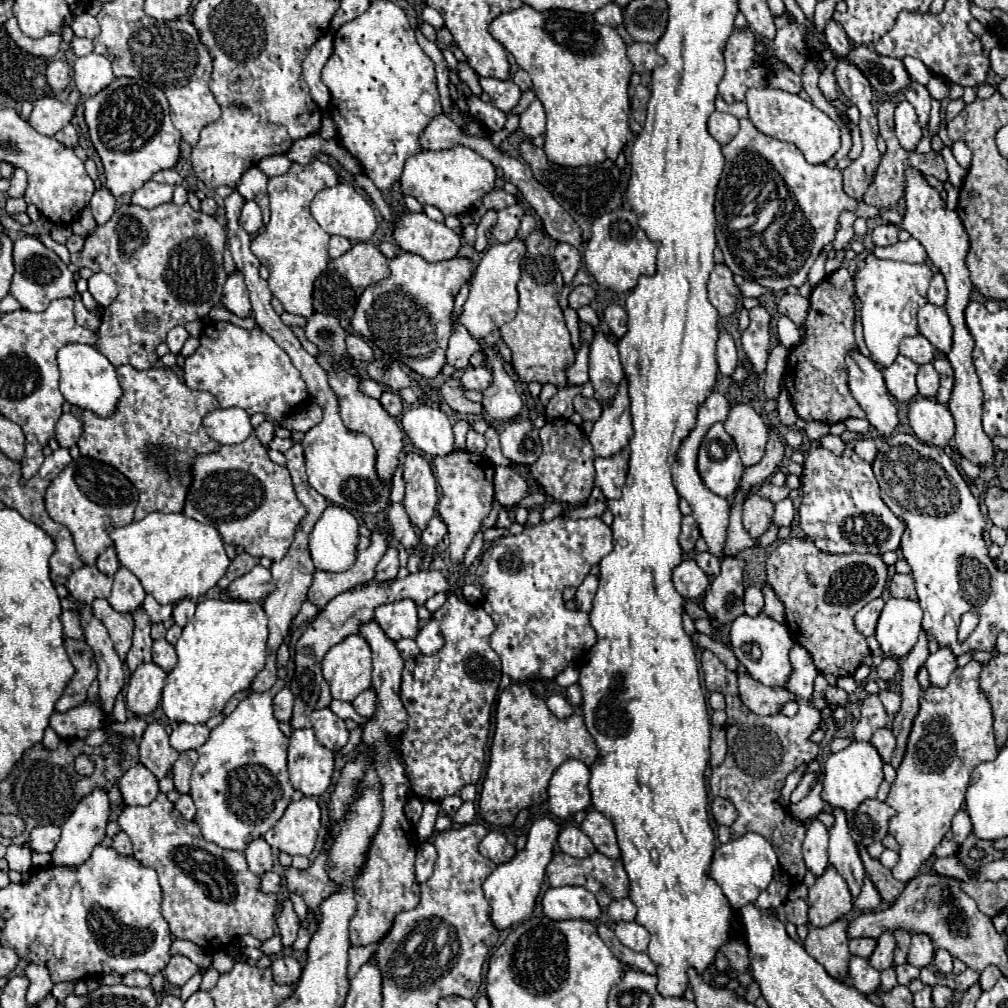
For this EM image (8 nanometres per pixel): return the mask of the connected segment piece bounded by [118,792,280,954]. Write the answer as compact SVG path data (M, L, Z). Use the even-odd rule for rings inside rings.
M164 792L156 796L156 800L150 806L144 808L122 808L122 814L118 816L120 828L130 836L134 844L134 858L154 868L160 876L162 886L162 916L166 918L170 932L176 938L190 940L204 948L208 954L216 954L222 948L226 948L236 936L252 934L260 942L272 938L274 926L276 926L276 912L280 910L280 902L276 894L264 894L260 890L260 876L248 870L246 858L242 852L236 850L224 850L212 842L206 842L202 838L202 832L196 822L182 818L182 814L176 810L176 806L168 800Z

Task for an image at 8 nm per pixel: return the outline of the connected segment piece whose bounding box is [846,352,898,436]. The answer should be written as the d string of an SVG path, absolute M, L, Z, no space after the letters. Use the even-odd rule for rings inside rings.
M850 352L846 356L846 364L852 396L866 412L866 420L880 436L890 436L898 426L898 410L890 400L882 372L860 352Z

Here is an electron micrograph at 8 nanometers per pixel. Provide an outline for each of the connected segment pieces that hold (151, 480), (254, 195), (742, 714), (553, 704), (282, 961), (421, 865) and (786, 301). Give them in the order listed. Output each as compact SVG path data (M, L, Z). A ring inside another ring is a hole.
M126 364L118 366L116 374L122 386L122 398L114 414L102 418L90 410L72 406L72 414L84 420L84 432L78 440L80 454L112 464L138 488L136 522L156 510L182 512L192 484L196 456L218 452L222 448L202 426L202 418L218 410L220 404L210 392L190 390L170 368L164 366L140 372Z
M252 166L248 172L244 172L240 184L238 184L238 192L246 198L246 200L254 200L260 208L262 208L262 220L264 220L264 226L252 234L252 238L260 236L264 230L266 230L266 224L268 224L268 218L270 218L270 208L268 208L268 194L266 194L266 184L268 184L268 176L258 168L258 166Z
M794 644L789 654L792 673L786 684L786 689L795 695L798 703L798 714L788 718L782 714L776 716L758 716L748 710L738 698L738 682L736 674L730 672L718 656L710 650L702 652L702 670L704 670L704 684L708 692L722 692L726 696L726 736L728 736L728 754L726 760L712 768L710 776L710 790L714 796L726 798L736 806L738 818L730 826L732 838L740 838L746 832L756 832L764 836L776 850L780 858L780 866L792 876L794 882L800 882L806 874L806 864L802 858L802 840L806 828L802 822L792 818L788 810L782 810L778 804L780 790L784 780L790 772L794 772L800 764L810 764L816 754L818 746L812 744L808 738L814 730L818 730L820 712L812 704L814 680L819 674L814 666L812 657L800 644Z
M560 694L550 696L546 704L548 704L548 708L550 708L556 716L560 716L560 718L566 718L566 716L572 716L572 714L574 714L572 704L570 704L564 696L560 696Z
M280 954L272 962L272 972L274 972L276 984L296 984L300 980L302 968L296 958L288 954Z
M426 842L418 848L416 854L416 880L422 884L424 880L428 880L428 876L432 876L432 868L436 862L436 848Z
M784 294L780 304L778 304L778 310L780 314L788 316L798 328L800 328L800 336L804 338L804 320L808 316L808 310L810 310L810 300L808 298L802 298L798 294Z

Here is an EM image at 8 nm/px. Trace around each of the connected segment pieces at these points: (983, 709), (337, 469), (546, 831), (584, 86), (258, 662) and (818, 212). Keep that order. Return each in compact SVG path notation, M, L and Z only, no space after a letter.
M970 660L964 668L956 668L950 676L950 682L946 688L928 688L922 702L920 702L920 712L914 718L914 726L908 738L908 748L906 756L898 768L898 776L890 788L886 804L896 810L896 816L890 820L890 834L896 838L896 842L902 846L900 850L900 862L892 868L892 874L900 882L912 880L922 862L926 862L934 848L940 844L944 834L952 826L952 818L956 812L962 808L966 800L966 788L970 780L970 770L974 770L980 762L994 760L998 754L994 730L992 730L992 710L990 702L982 694L978 686L978 676L980 676L982 664Z
M232 192L228 198L224 199L224 209L227 219L227 243L230 246L230 252L234 256L234 264L238 268L238 272L242 272L244 282L248 286L250 292L250 302L252 302L252 312L256 314L256 322L258 326L280 346L286 350L286 354L290 356L292 364L300 370L302 380L306 382L310 400L316 402L322 410L324 410L324 418L318 426L310 428L304 434L302 446L304 446L304 456L306 456L306 472L308 472L308 482L310 486L322 494L326 500L340 504L342 508L350 508L350 512L354 514L378 514L384 508L388 508L390 504L390 488L392 484L382 480L376 472L376 450L372 446L372 440L366 434L360 432L350 432L340 416L338 416L338 402L336 396L332 392L332 388L328 388L328 380L324 376L324 370L316 364L316 358L310 356L300 342L296 340L296 336L290 332L290 328L280 320L280 316L272 310L270 306L270 288L268 282L260 278L258 274L258 258L250 252L250 236L240 228L238 224L238 216L242 210L244 198L238 192Z
M550 818L536 820L528 832L526 848L522 852L516 852L516 856L510 862L496 866L494 872L484 880L482 890L492 908L490 920L496 930L506 930L532 914L542 880L544 880L544 870L552 858L552 848L554 848L556 836L558 836L558 826Z
M522 6L516 12L500 14L490 24L490 34L516 58L518 66L526 70L536 88L538 100L546 110L546 142L544 152L550 162L558 166L592 166L604 160L616 160L624 144L634 136L628 128L628 82L632 76L632 62L626 56L626 44L612 26L598 24L592 14L578 14L568 10L536 12Z
M202 600L196 608L194 618L184 626L182 636L176 642L178 664L168 674L168 682L162 692L162 710L170 722L206 724L212 716L218 716L226 702L240 690L246 690L254 676L264 668L266 662L266 638L268 638L268 618L260 602L222 602L222 600Z
M740 120L740 130L738 134L726 144L722 146L722 154L726 158L726 164L724 164L724 172L722 172L722 178L718 182L718 192L716 192L716 240L718 240L718 246L720 250L724 252L724 264L738 276L742 276L744 280L752 280L752 282L758 282L760 286L772 290L772 292L780 292L780 290L786 290L788 286L796 286L800 288L806 280L808 280L808 270L810 266L814 264L814 260L818 258L818 254L822 252L822 248L826 244L830 244L836 236L836 224L838 224L838 218L844 210L850 210L850 212L856 212L858 210L858 202L856 198L848 196L842 188L842 172L840 170L832 170L828 168L826 164L818 164L818 166L812 166L806 162L804 154L794 146L794 144L788 144L788 142L780 142L776 138L770 138L762 132L758 132L750 120Z

